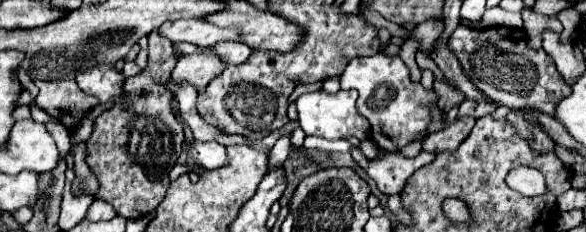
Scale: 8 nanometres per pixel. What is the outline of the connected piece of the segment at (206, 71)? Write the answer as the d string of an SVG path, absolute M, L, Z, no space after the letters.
M201 51L201 53L183 55L177 61L171 77L177 83L179 81L189 81L197 89L203 89L223 69L225 69L225 63L219 59L219 55L215 51Z

